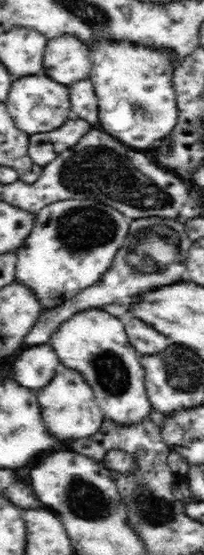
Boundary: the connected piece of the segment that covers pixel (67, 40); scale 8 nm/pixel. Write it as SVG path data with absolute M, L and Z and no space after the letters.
M61 33L49 39L44 55L46 76L70 85L89 77L91 53L88 44L76 34Z

